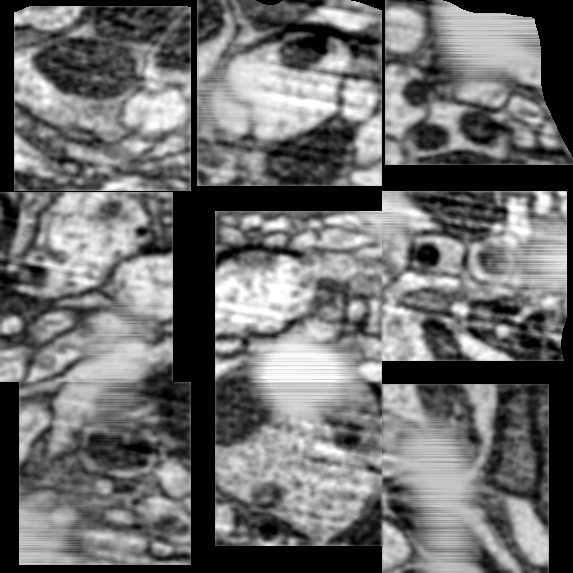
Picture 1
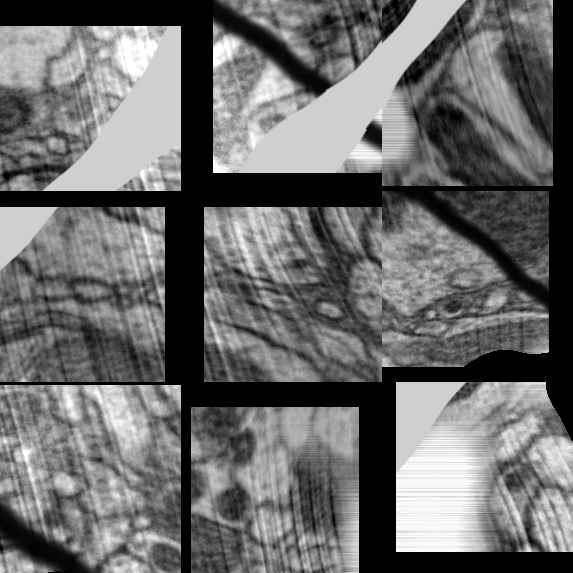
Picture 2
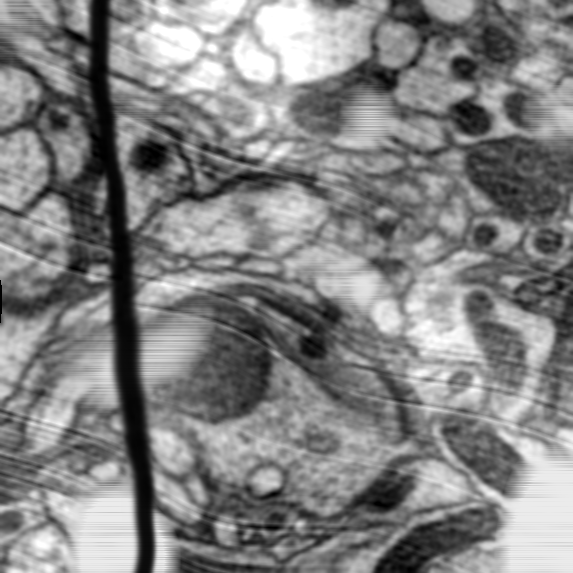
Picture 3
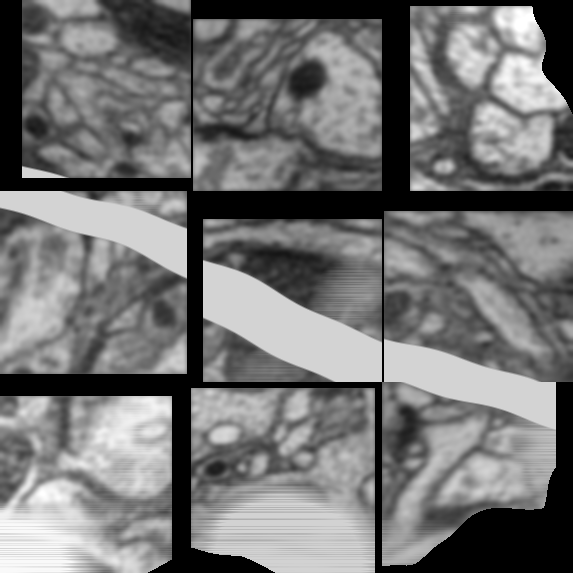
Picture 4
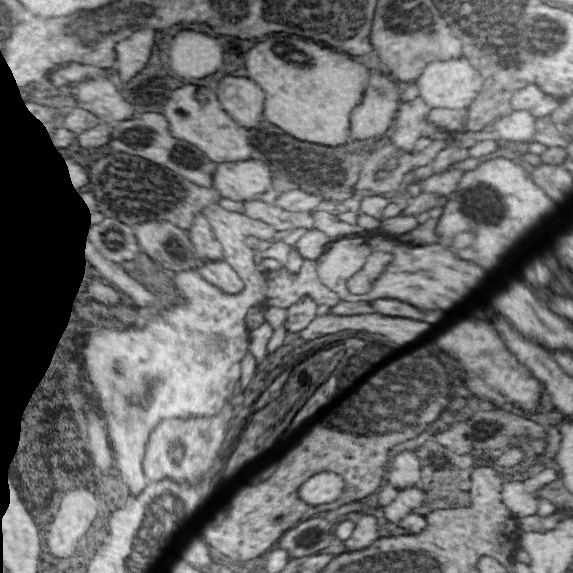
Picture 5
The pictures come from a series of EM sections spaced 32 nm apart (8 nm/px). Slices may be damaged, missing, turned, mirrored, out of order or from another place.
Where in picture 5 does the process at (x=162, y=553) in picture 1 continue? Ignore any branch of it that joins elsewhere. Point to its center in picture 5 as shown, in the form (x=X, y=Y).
(x=414, y=523)

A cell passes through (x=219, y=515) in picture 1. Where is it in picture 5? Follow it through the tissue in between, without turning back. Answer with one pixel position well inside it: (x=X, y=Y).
(x=366, y=530)

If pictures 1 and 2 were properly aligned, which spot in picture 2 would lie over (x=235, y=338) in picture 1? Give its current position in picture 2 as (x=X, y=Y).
(x=80, y=283)

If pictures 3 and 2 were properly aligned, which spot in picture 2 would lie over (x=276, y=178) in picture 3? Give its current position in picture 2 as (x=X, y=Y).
(x=36, y=171)

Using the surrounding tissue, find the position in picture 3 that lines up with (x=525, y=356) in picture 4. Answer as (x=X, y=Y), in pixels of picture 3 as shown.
(x=44, y=457)

